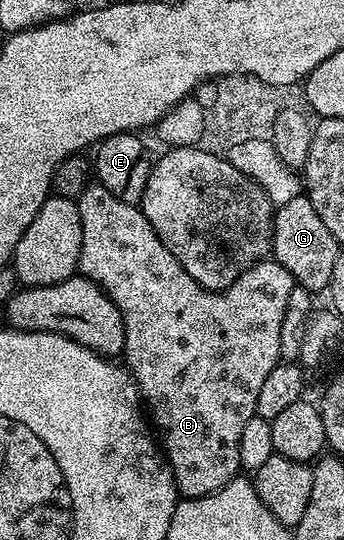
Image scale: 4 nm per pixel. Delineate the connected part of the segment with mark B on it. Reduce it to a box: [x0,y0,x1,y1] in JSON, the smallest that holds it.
[76,182,294,498]

